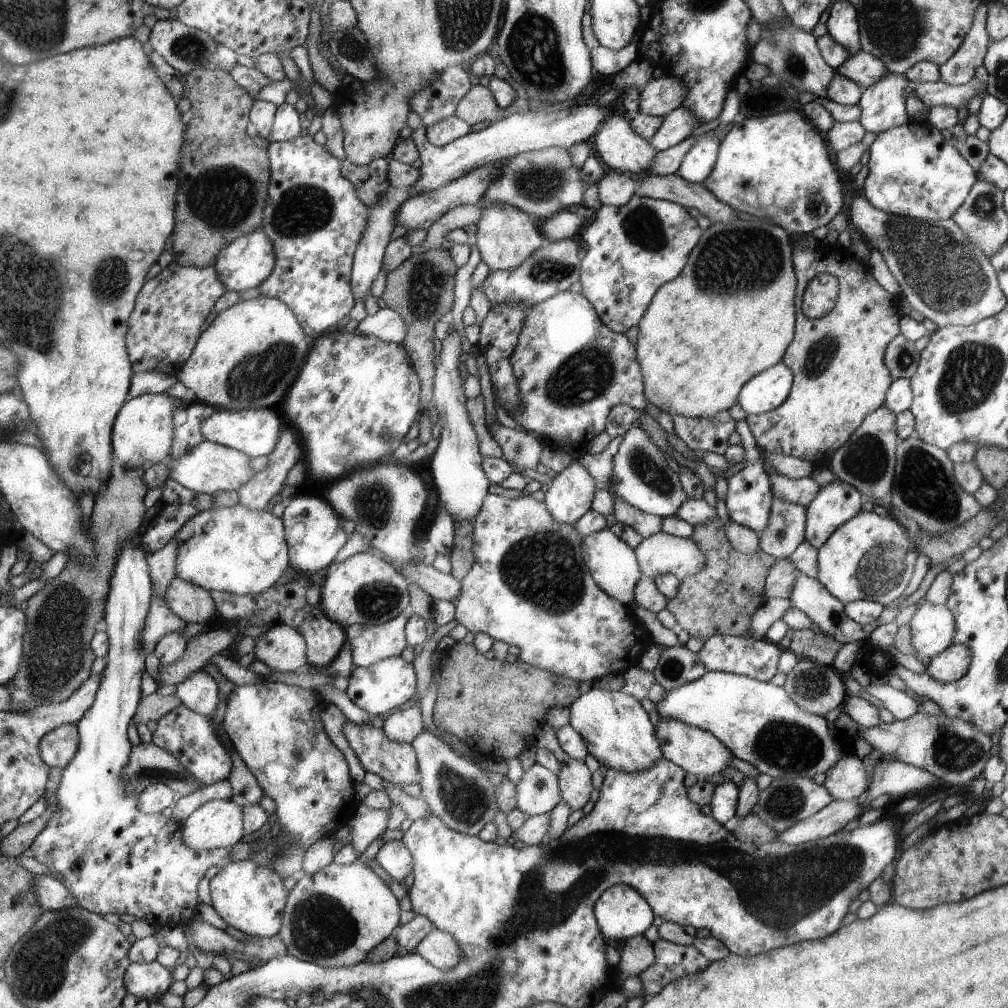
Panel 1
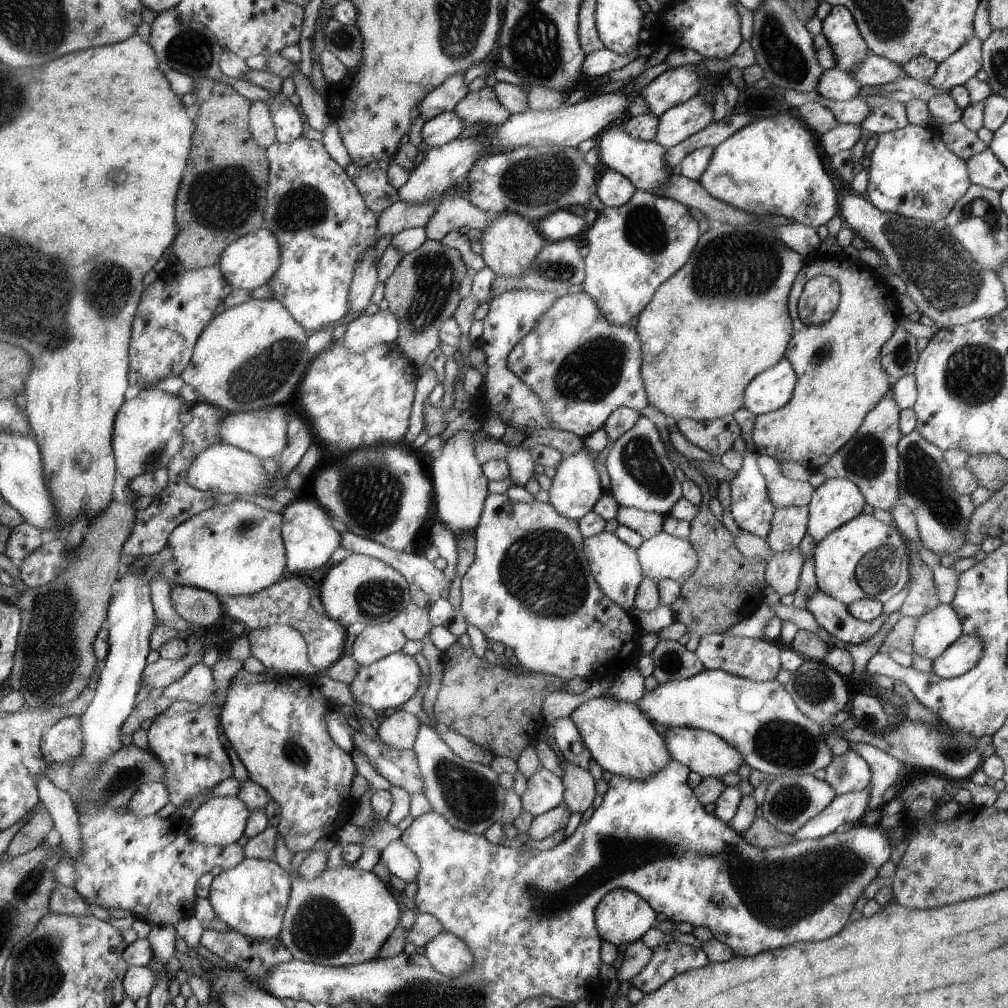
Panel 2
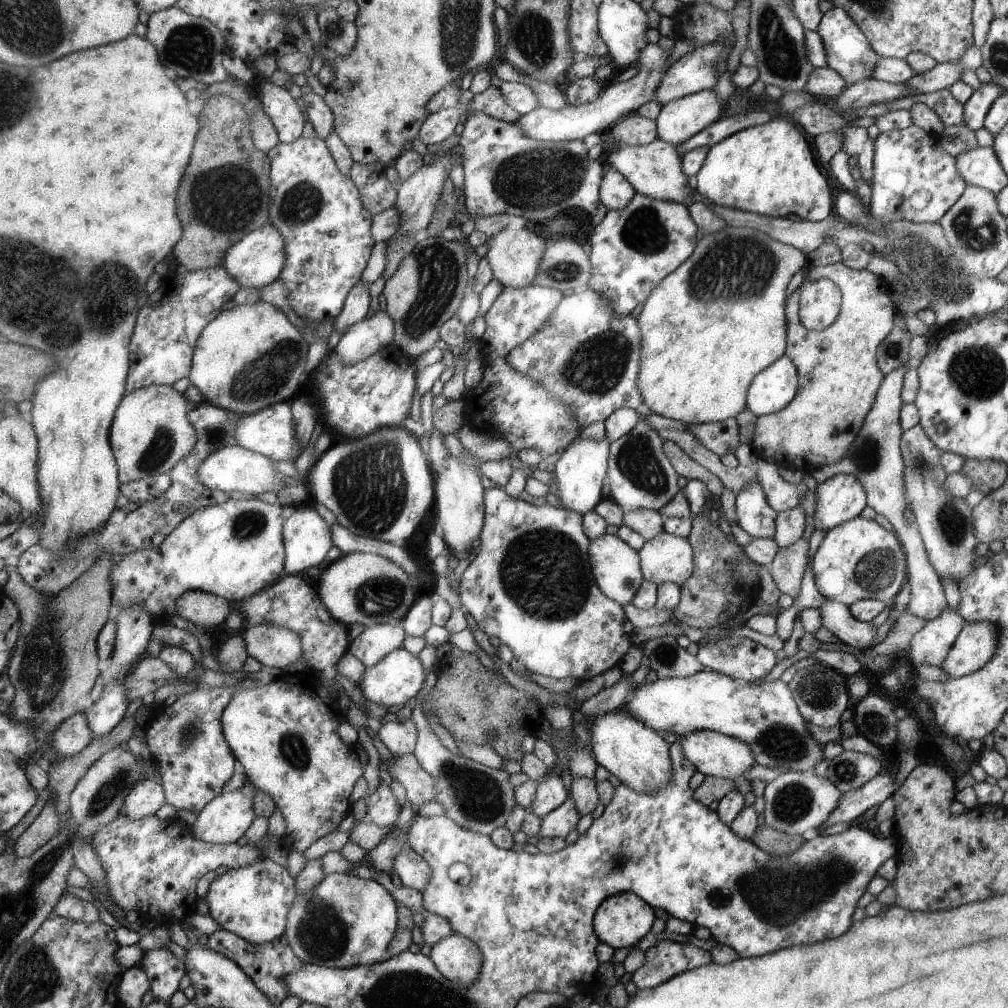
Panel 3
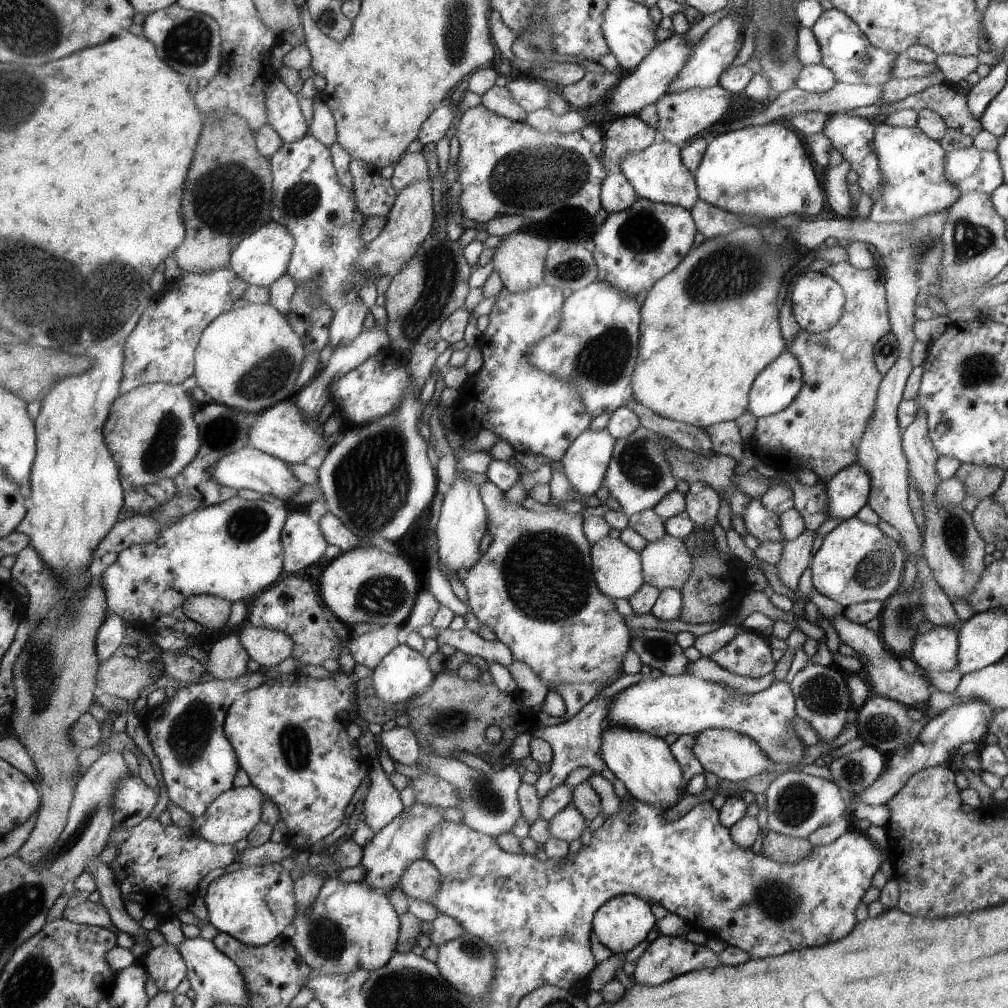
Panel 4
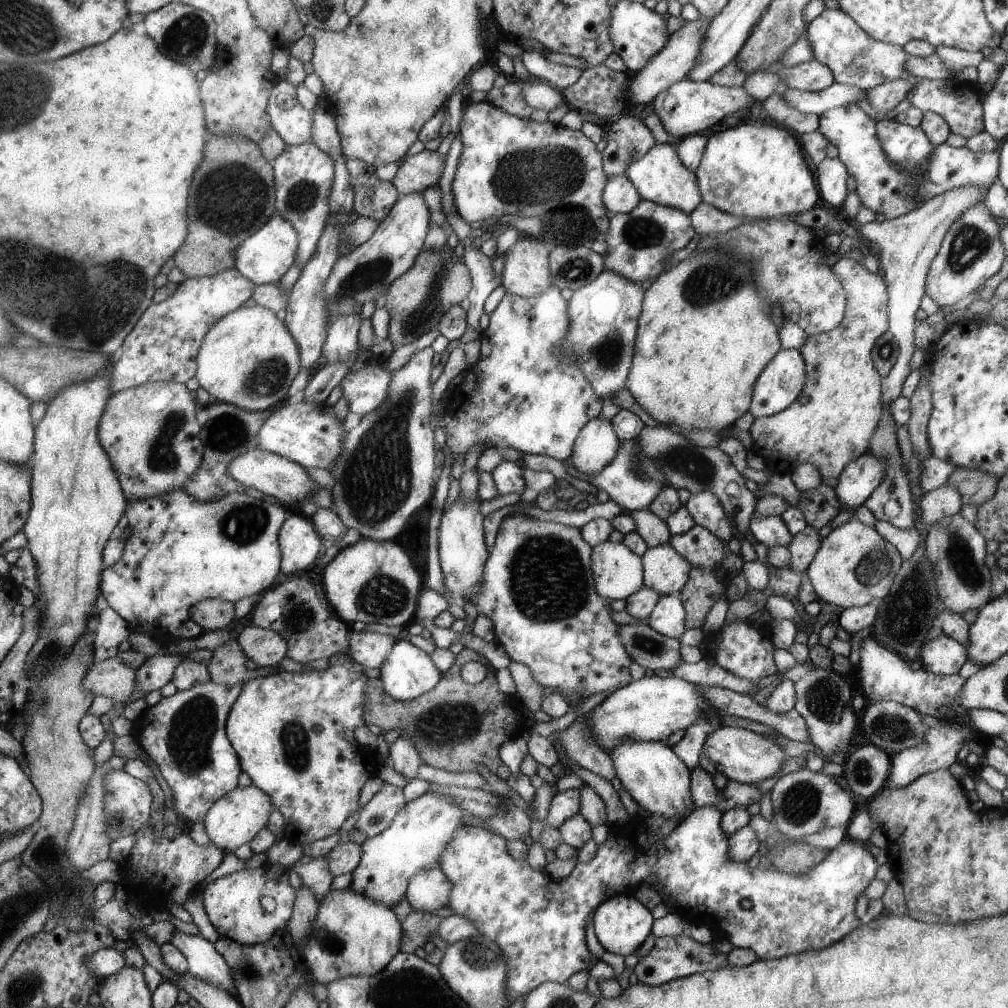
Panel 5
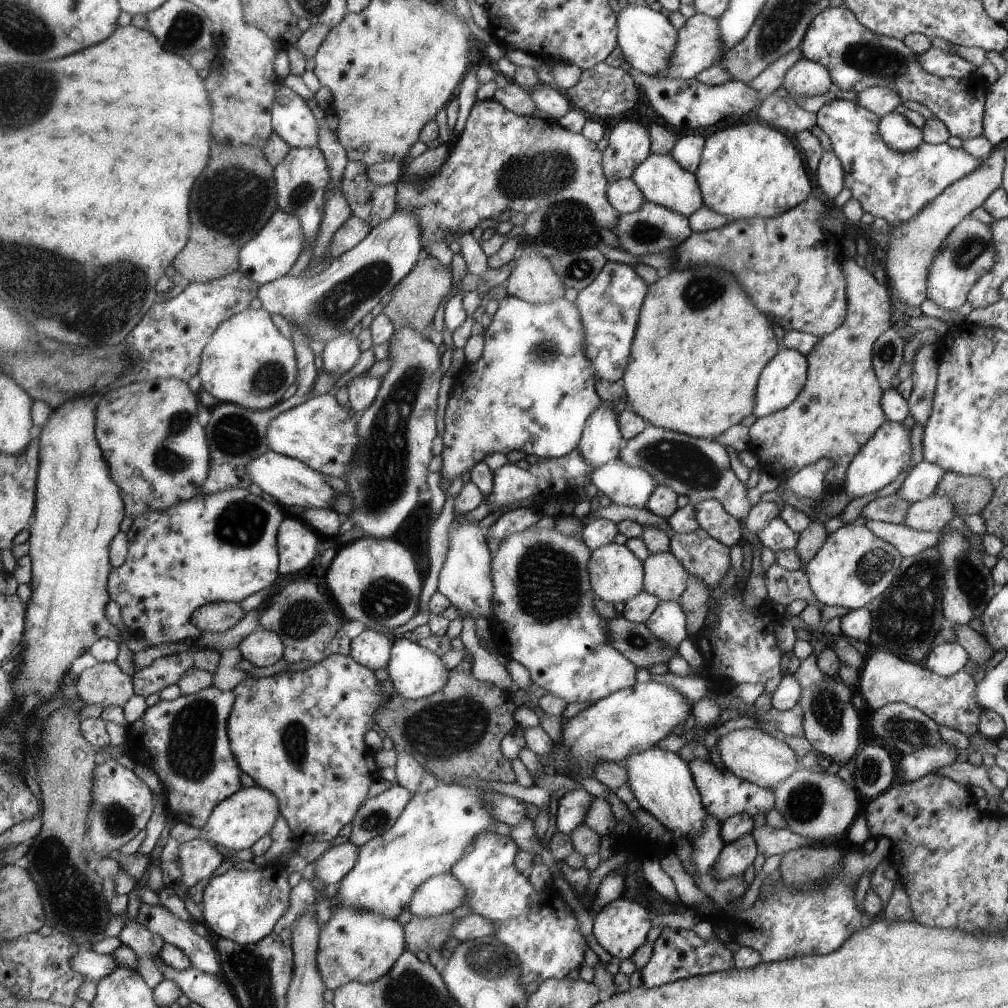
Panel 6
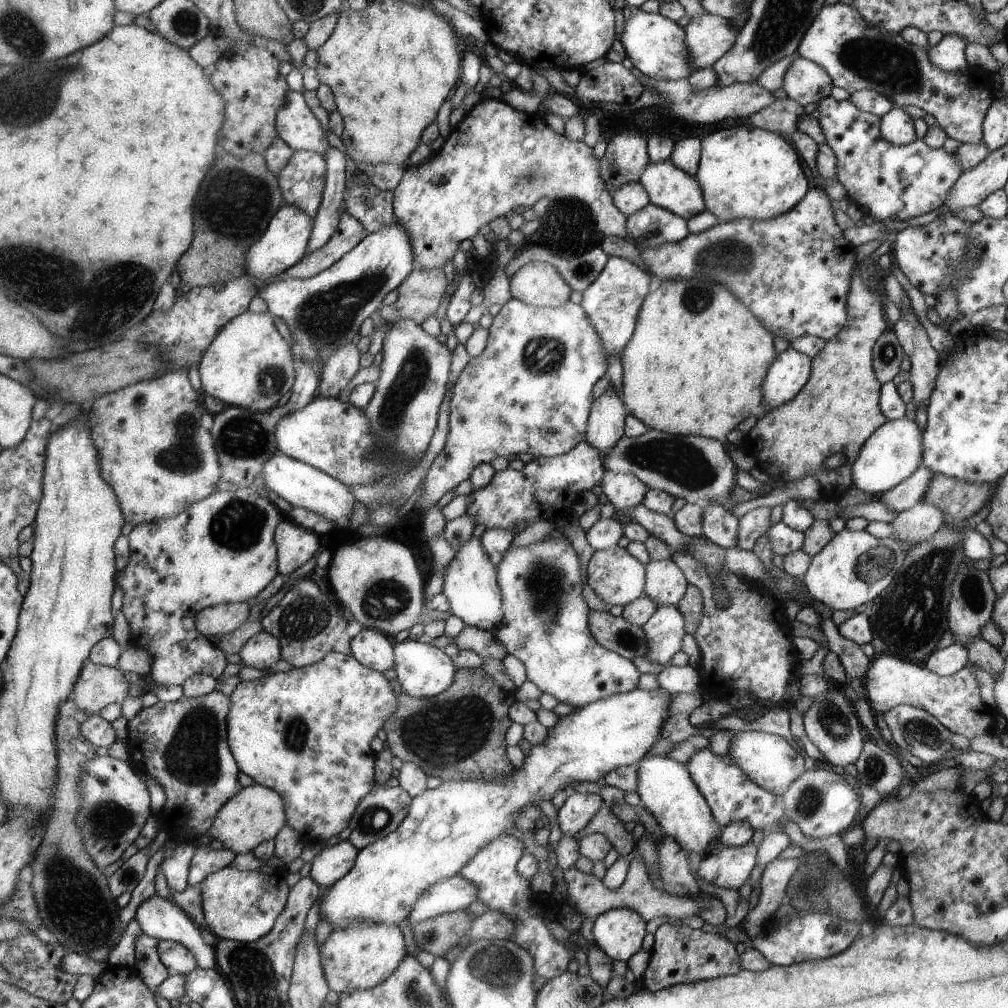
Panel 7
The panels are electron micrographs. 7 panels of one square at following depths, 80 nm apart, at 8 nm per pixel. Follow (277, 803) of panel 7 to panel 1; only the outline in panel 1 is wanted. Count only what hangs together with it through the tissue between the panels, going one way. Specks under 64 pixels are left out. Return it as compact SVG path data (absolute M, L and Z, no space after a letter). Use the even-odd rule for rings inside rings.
M232 798L213 799L183 822L183 836L194 849L216 849L237 844L244 835L244 807Z

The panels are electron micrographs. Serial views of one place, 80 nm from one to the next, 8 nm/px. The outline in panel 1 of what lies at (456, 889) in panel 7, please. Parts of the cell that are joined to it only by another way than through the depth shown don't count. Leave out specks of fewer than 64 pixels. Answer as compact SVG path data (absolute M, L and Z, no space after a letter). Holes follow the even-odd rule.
M400 840L383 843L375 854L375 862L398 882L412 871L412 856L409 849Z

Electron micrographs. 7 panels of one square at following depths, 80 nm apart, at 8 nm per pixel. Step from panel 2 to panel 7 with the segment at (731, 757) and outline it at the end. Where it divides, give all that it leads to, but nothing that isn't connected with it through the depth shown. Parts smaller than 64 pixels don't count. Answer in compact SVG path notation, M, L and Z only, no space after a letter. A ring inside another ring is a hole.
M741 731L737 733L737 738L731 742L727 755L731 755L734 761L744 770L744 773L759 786L767 789L767 792L776 795L788 790L788 787L798 778L805 770L803 766L803 756L780 735L771 733L762 733L761 731Z

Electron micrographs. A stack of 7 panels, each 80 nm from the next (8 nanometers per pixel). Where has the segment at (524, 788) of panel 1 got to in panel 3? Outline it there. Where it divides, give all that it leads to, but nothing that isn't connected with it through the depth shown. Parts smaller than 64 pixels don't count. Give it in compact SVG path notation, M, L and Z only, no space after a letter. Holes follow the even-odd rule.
M545 774L536 780L530 812L541 818L563 804L567 798L569 798L568 791L565 790L561 779L555 775Z

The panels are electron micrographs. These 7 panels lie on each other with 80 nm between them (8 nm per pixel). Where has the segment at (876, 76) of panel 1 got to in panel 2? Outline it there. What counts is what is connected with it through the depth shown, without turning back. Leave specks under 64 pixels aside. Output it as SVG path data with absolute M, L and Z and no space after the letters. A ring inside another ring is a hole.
M869 54L851 72L853 77L861 86L882 85L890 83L895 79L904 79L906 74L902 66L897 66L886 58Z

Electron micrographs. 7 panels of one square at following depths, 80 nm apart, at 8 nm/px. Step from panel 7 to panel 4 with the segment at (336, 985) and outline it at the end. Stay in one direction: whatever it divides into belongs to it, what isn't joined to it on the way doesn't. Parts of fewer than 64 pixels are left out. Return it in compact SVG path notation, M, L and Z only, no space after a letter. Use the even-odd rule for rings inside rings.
M327 876L317 892L313 904L305 912L297 912L290 931L293 945L310 969L327 974L342 974L355 971L355 968L375 970L383 967L394 955L397 941L397 914L389 906L383 892L369 888L362 881L343 882L340 878Z

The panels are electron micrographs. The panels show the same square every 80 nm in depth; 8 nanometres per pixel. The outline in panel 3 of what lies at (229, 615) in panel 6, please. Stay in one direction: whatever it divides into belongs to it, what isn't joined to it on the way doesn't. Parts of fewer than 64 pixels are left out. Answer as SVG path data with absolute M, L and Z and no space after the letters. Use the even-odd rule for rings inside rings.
M189 590L178 598L177 614L199 628L217 628L231 614L234 604L219 595Z

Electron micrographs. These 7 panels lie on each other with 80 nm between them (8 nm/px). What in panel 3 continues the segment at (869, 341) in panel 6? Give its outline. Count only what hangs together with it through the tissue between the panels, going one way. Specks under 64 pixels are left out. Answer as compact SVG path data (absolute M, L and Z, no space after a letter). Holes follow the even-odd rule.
M842 261L828 265L808 265L802 280L826 278L841 289L842 304L837 319L823 331L806 330L799 322L798 298L800 286L786 302L787 349L784 353L797 368L798 394L781 411L760 415L755 422L755 434L750 440L750 449L756 458L771 459L775 464L809 474L811 469L837 463L860 432L867 414L874 407L878 389L885 376L877 367L877 344L889 334L896 316L894 302L889 298L889 288L883 280L866 269L850 269Z

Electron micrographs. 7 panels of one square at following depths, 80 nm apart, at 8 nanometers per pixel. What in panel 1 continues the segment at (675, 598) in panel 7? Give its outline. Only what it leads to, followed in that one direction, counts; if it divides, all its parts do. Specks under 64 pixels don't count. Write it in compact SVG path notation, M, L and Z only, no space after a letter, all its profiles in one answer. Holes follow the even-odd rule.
M656 532L634 548L641 574L649 578L673 575L680 581L697 574L703 566L701 549L691 538L674 537Z

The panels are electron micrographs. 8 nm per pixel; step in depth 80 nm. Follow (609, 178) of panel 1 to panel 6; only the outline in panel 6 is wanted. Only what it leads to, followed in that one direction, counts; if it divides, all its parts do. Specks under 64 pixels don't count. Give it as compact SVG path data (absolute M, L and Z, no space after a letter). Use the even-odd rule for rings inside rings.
M630 178L609 184L606 188L606 199L619 215L637 211L646 202L641 189Z

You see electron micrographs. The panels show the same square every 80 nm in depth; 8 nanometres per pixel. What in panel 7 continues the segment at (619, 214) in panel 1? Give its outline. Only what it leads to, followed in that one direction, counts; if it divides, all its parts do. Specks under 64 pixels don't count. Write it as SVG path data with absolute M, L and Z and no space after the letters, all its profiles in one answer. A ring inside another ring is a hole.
M651 203L626 216L626 229L628 241L642 249L674 243L691 233L683 217Z

